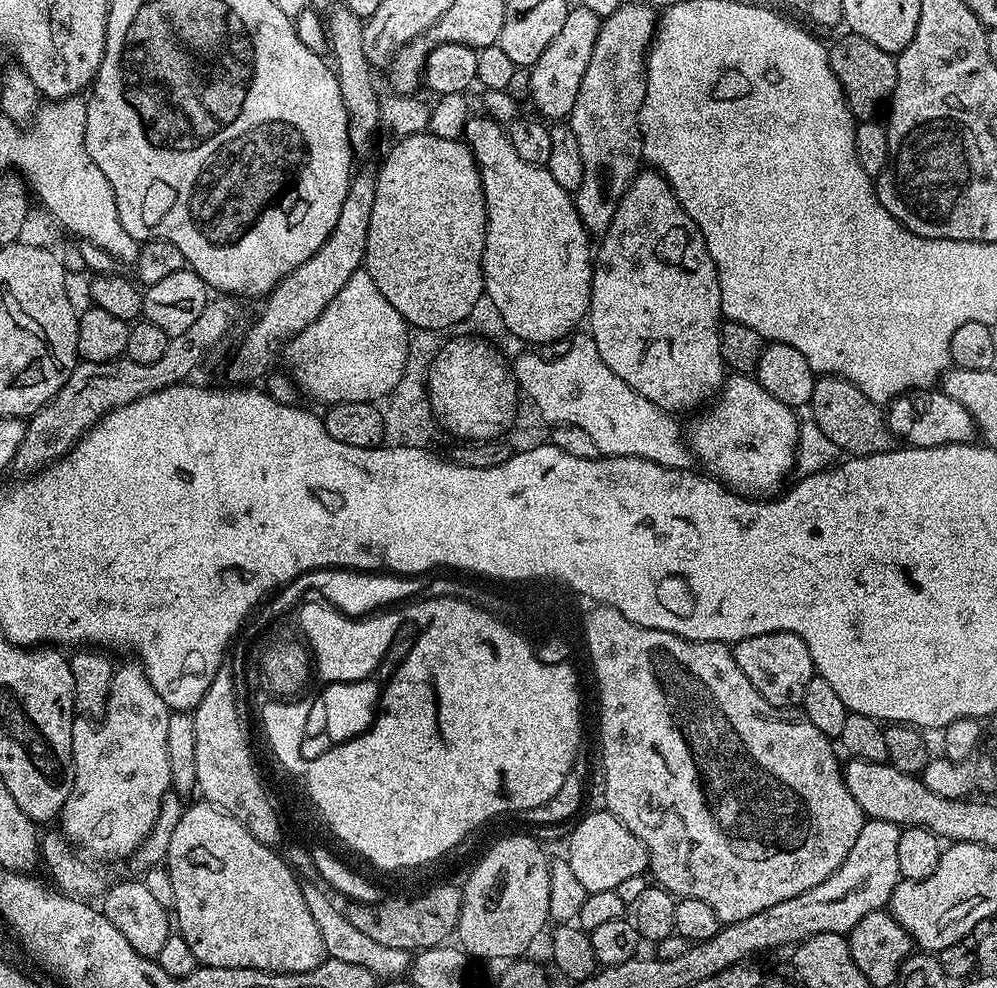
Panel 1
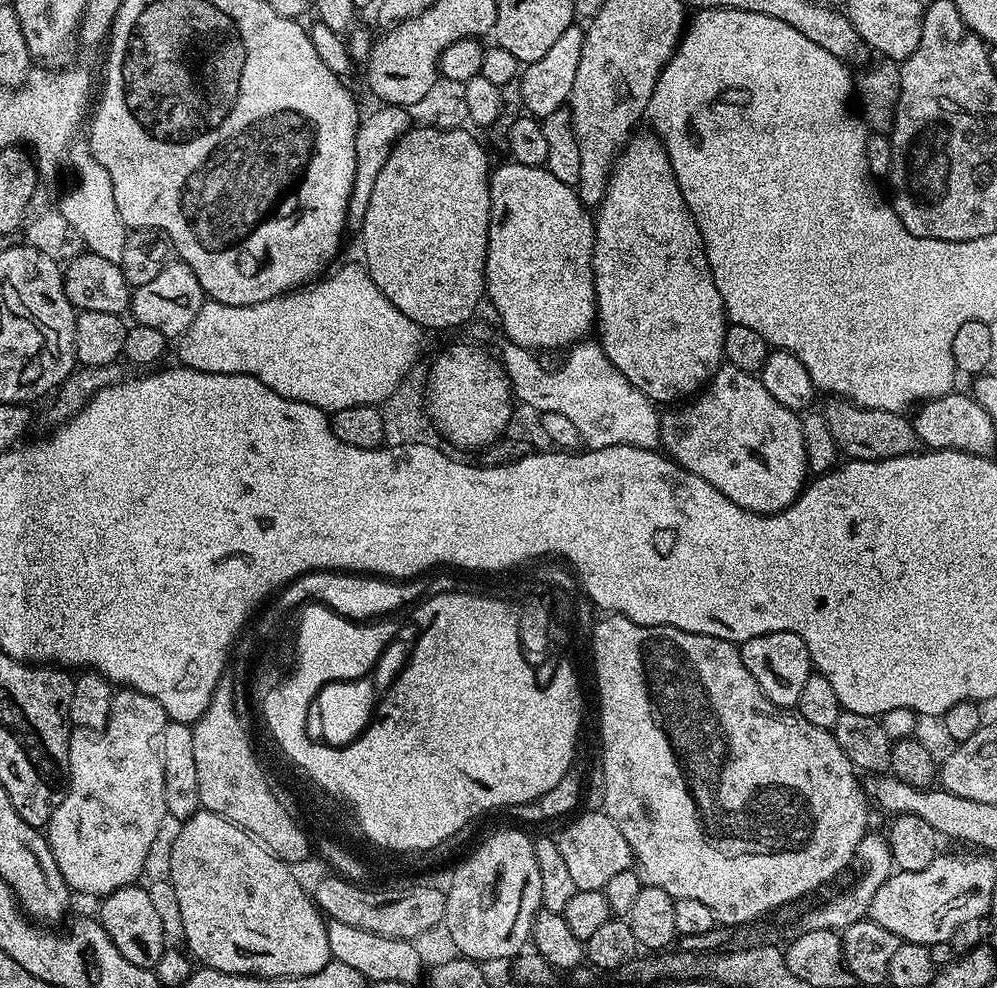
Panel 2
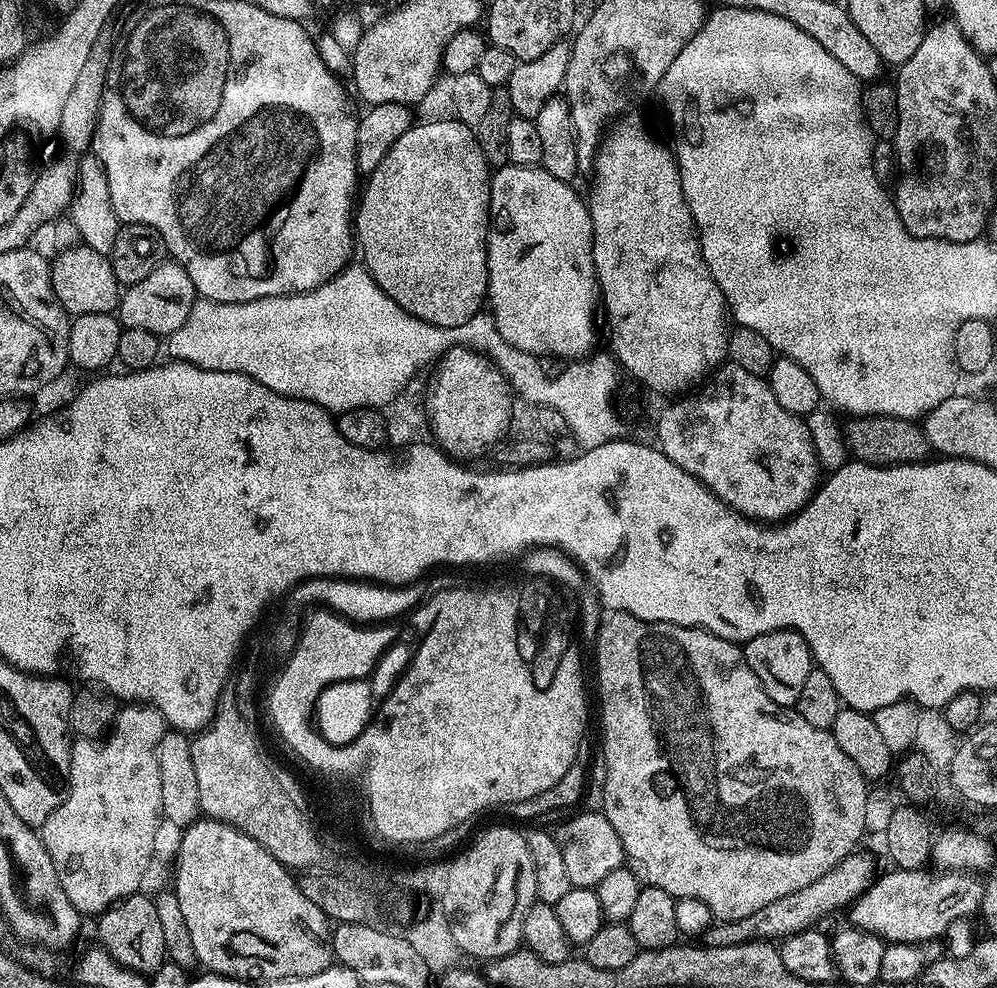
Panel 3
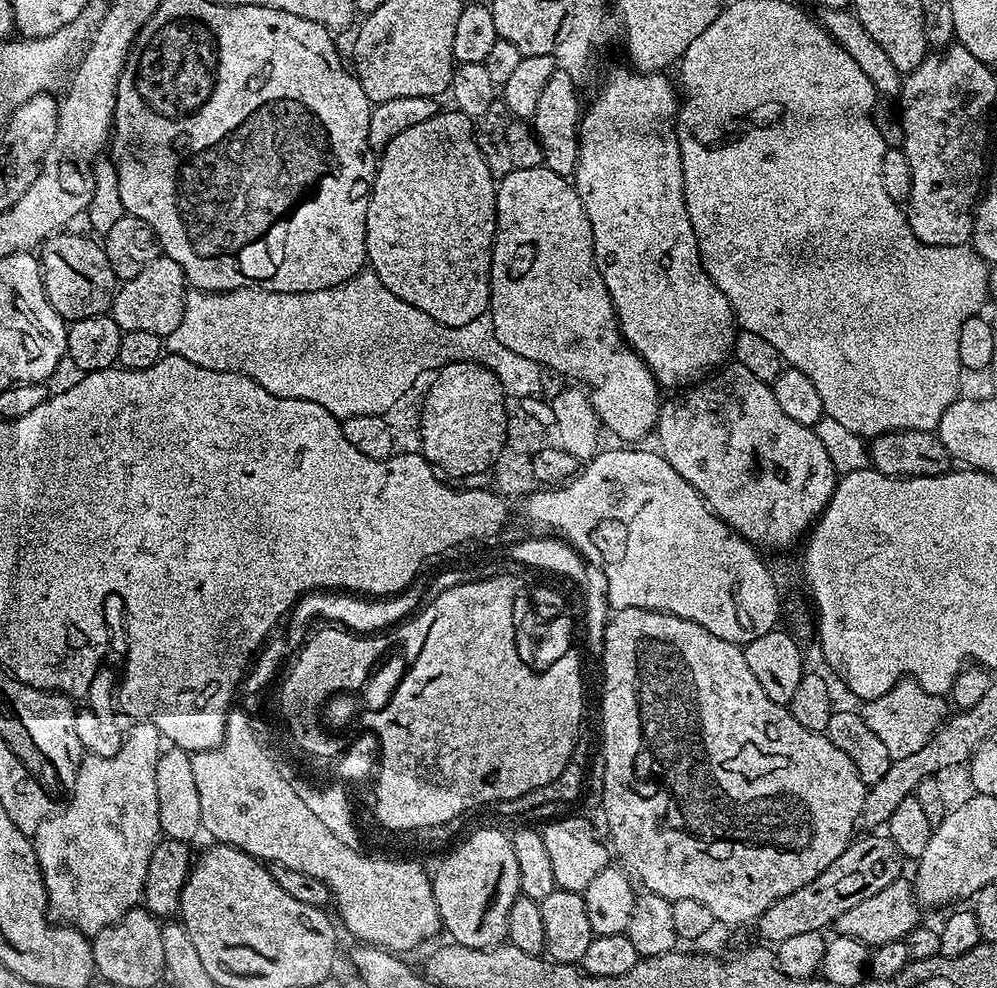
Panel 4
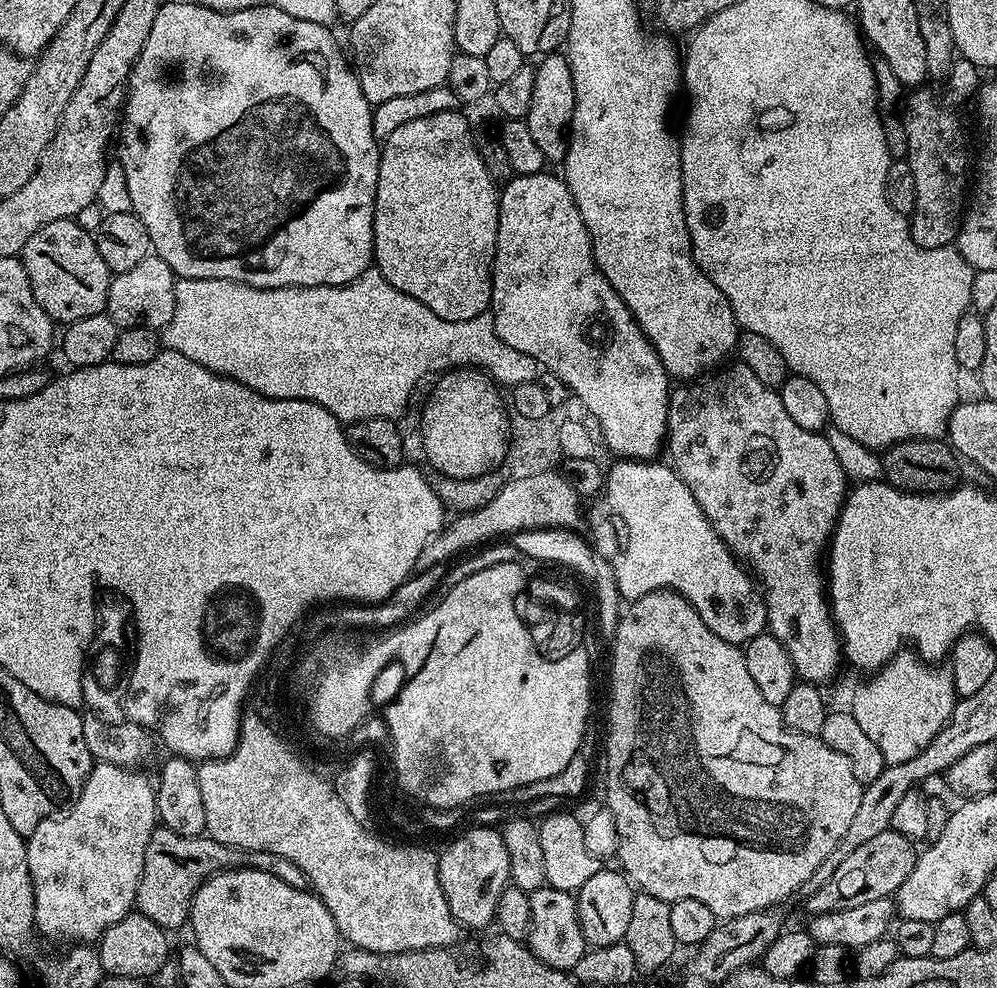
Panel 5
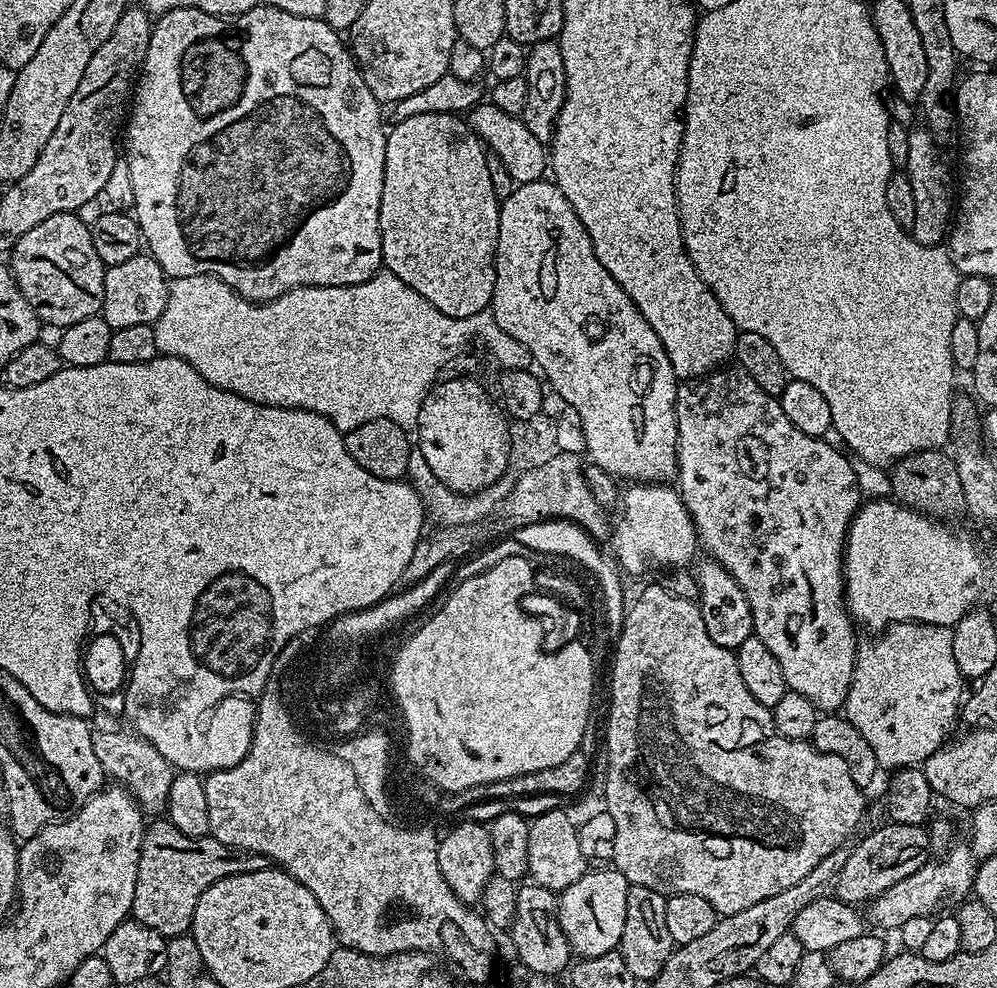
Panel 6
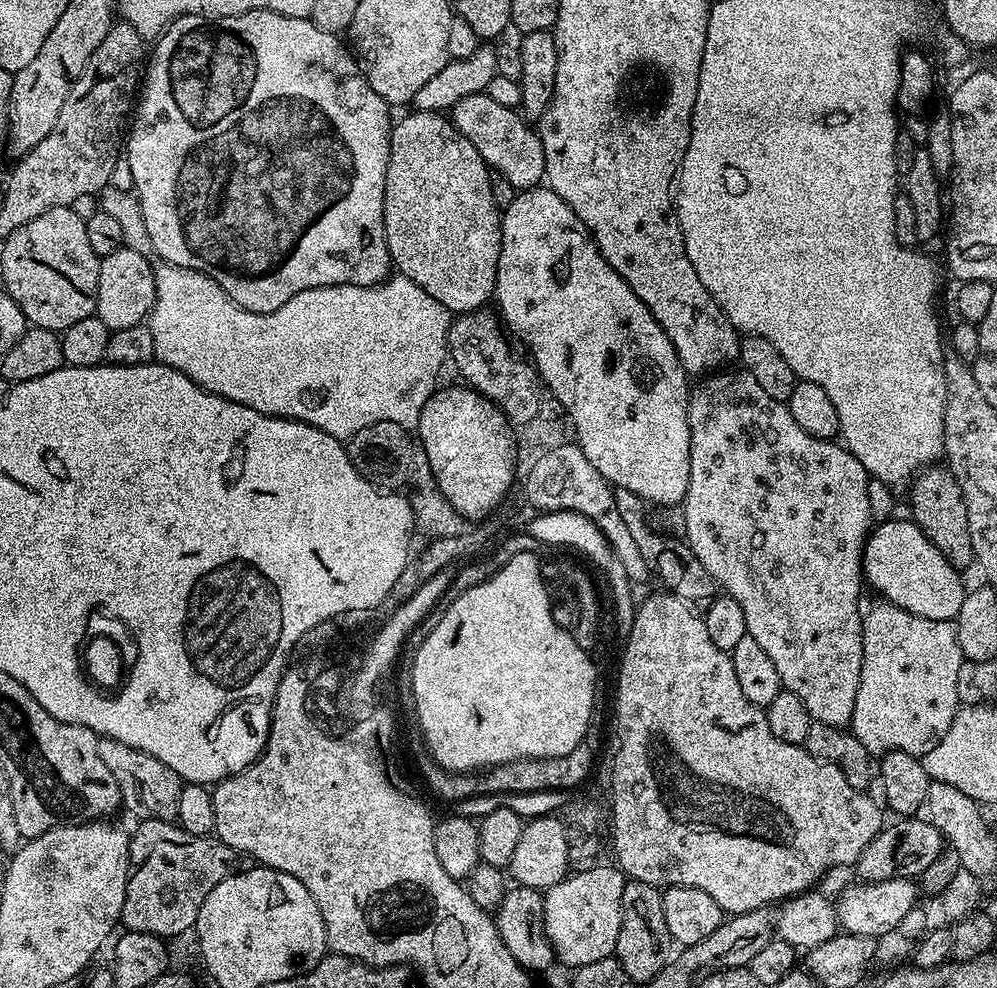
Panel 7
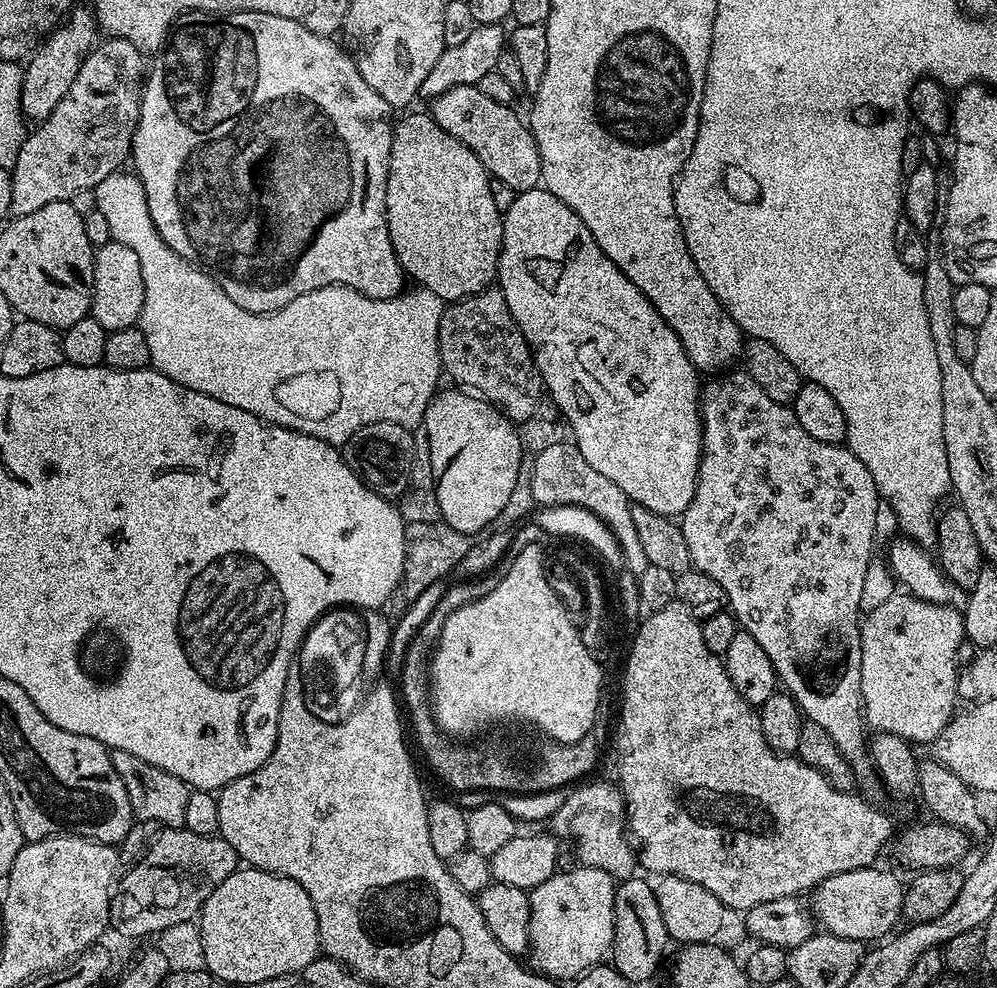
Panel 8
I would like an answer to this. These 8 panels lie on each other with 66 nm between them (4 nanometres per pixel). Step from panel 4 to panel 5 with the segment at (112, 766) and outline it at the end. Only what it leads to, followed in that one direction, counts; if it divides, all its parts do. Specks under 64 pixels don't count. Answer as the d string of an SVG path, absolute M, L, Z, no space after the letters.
M93 763L92 772L88 775L84 789L80 792L80 797L72 803L72 807L67 809L66 814L53 816L50 820L38 822L38 826L26 837L28 845L28 869L32 879L32 889L34 890L34 918L36 919L34 928L37 933L49 936L52 940L72 940L68 942L96 942L104 935L104 931L114 922L118 922L122 917L133 911L136 903L136 891L140 885L140 875L144 869L144 859L148 843L152 841L152 834L158 827L158 817L156 814L156 790L153 781L147 780L143 776L143 771L114 766L113 764Z

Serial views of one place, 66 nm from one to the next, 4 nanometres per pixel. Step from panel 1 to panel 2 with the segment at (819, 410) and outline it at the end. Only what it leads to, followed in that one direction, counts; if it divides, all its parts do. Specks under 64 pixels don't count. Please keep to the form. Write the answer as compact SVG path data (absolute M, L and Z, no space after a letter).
M843 398L829 399L822 415L834 434L834 442L848 460L889 460L911 456L921 451L922 445L911 419L899 412L863 408Z

